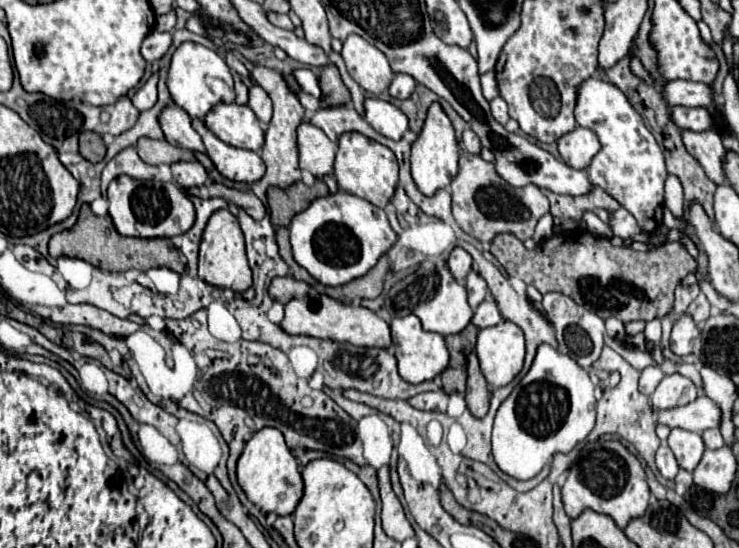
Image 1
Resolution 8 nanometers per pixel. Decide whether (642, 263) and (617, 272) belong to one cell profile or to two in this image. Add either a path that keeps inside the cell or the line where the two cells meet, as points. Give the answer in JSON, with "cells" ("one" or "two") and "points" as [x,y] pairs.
{"cells":"one","points":[[630,272]]}

